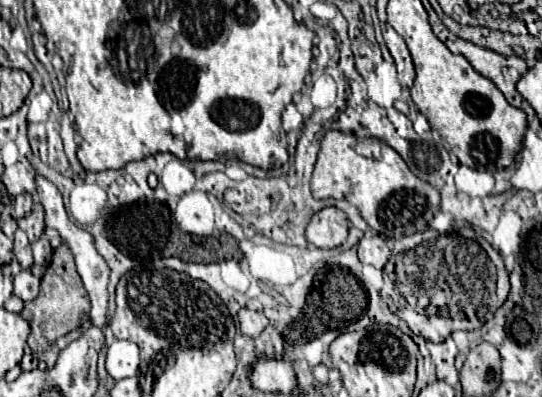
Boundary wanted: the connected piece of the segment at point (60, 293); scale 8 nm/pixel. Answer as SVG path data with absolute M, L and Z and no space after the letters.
M63 243L59 249L53 251L53 261L46 268L41 279L41 293L37 299L27 301L23 311L19 313L29 325L31 325L31 335L29 335L29 347L33 353L43 353L49 349L49 345L67 335L69 331L75 331L83 325L81 317L87 315L91 309L87 291L83 289L83 281L79 281L79 273L75 269L73 255L69 247Z

